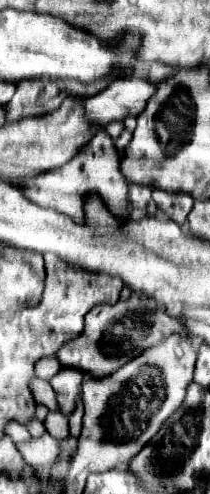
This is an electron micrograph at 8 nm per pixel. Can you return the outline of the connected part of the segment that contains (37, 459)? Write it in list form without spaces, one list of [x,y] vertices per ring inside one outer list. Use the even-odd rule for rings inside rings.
[[[41,435],[39,439],[29,439],[17,443],[23,459],[29,465],[51,465],[57,459],[57,439],[51,435]]]

